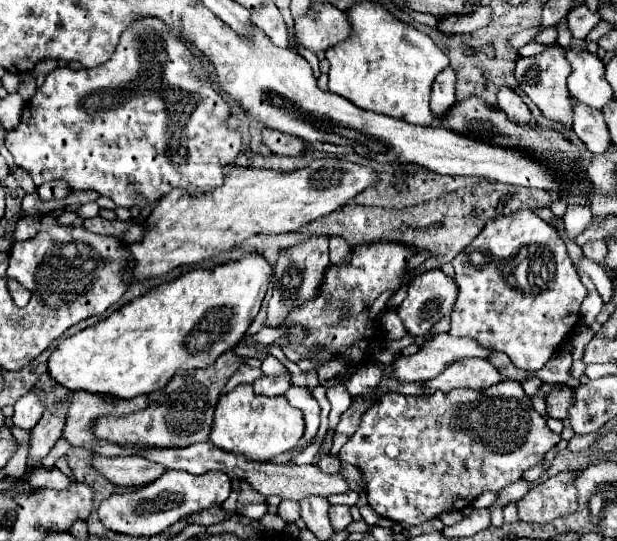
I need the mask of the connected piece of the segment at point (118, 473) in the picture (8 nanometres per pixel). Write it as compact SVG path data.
M95 456L93 466L107 480L111 480L121 488L143 488L167 472L167 468L163 468L153 460L145 460L143 456L125 456L125 458Z

